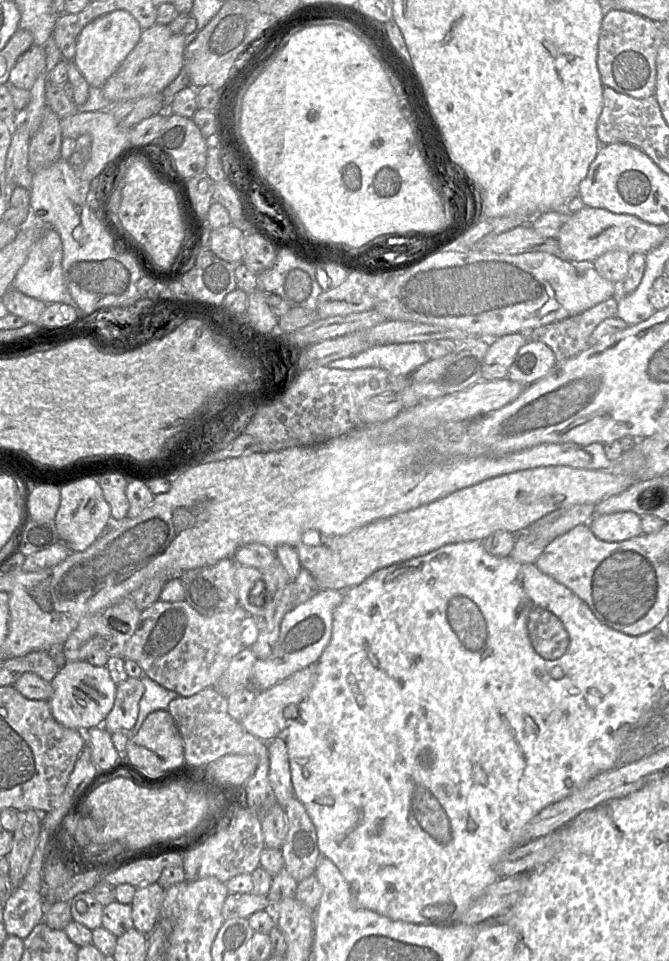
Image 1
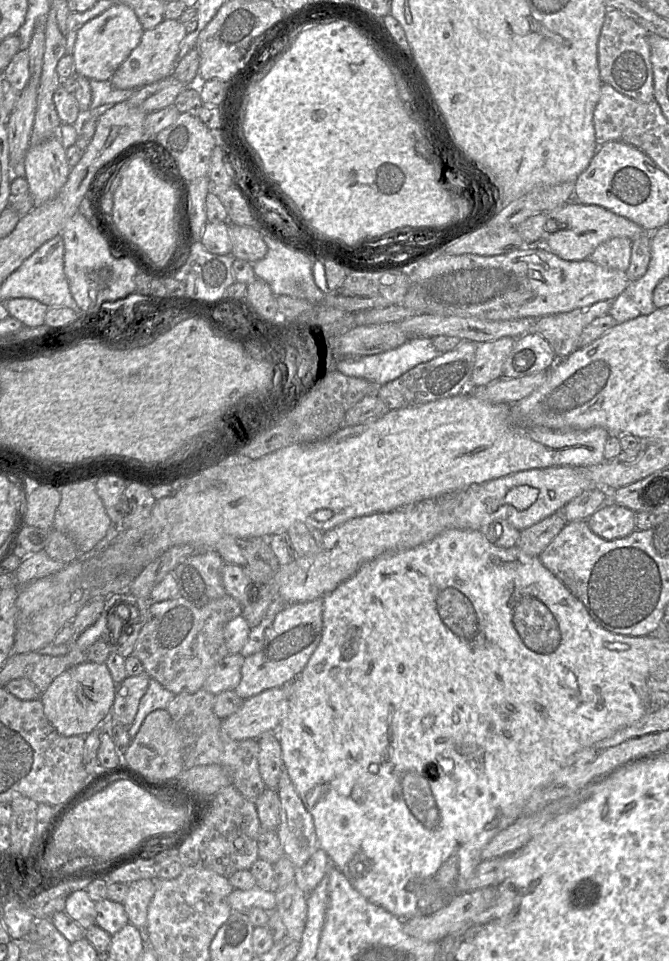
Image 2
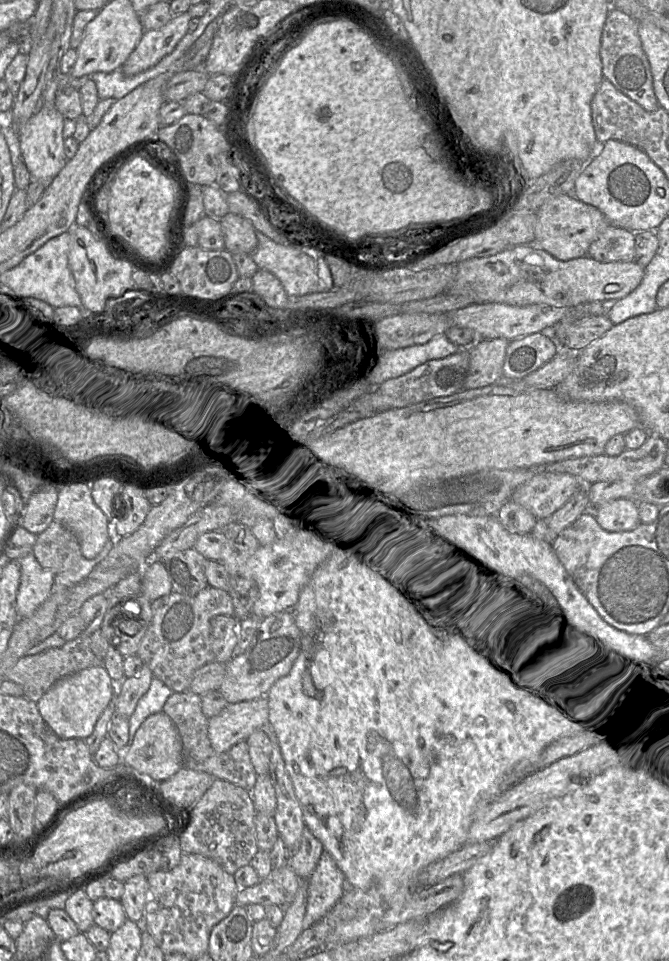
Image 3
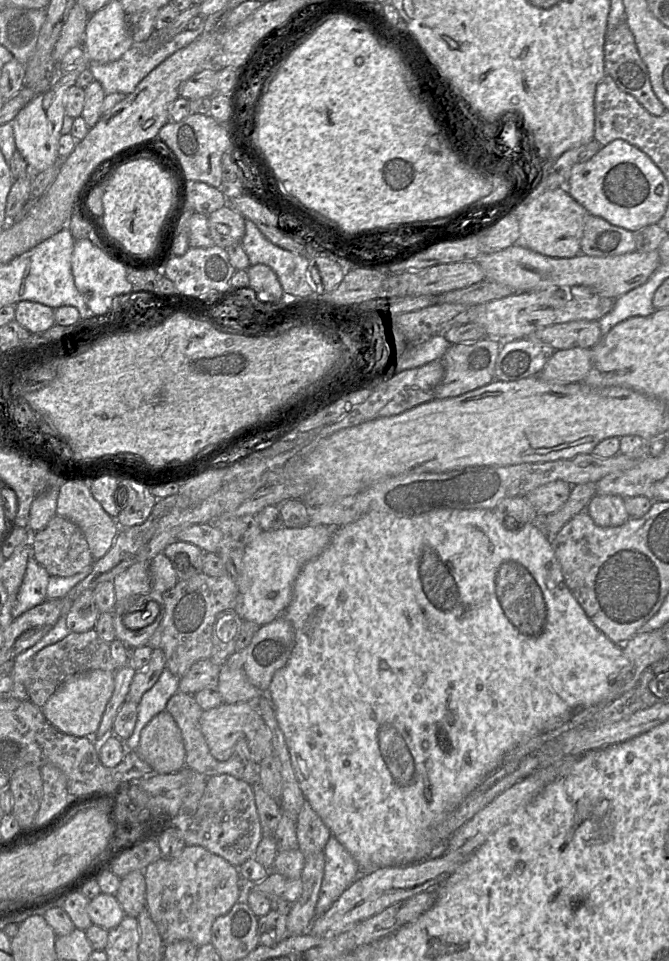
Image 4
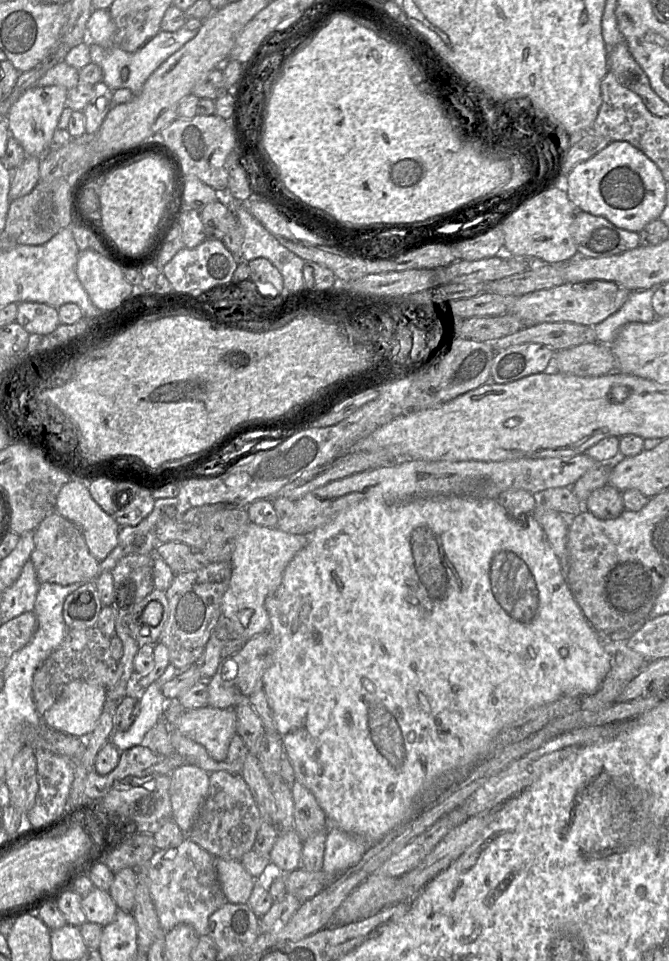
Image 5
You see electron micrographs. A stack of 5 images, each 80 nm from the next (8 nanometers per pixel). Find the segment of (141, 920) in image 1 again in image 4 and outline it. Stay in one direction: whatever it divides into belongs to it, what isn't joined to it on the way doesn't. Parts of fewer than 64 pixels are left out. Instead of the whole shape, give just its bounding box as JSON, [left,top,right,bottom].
[115,871,146,918]

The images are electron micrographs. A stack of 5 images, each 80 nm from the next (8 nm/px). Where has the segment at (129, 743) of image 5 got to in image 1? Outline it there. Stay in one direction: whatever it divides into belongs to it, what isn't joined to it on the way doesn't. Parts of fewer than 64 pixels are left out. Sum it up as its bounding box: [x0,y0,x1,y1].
[127,674,180,739]

